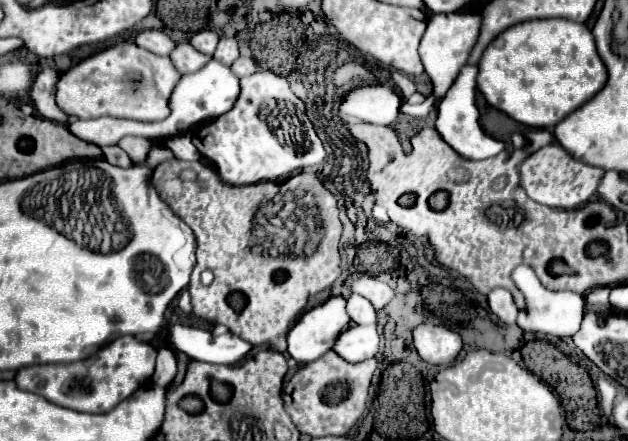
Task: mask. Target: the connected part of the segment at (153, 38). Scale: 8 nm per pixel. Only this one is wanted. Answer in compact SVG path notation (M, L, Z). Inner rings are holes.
M148 29L148 31L136 33L134 43L146 51L156 53L156 55L170 55L172 47L176 45L164 31L158 31L158 29Z

